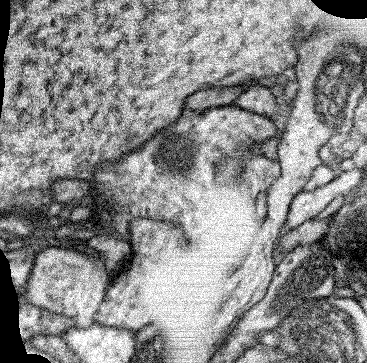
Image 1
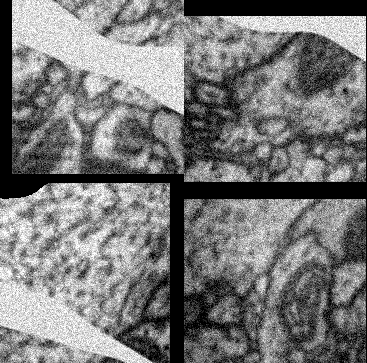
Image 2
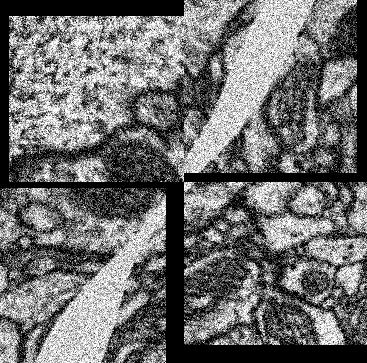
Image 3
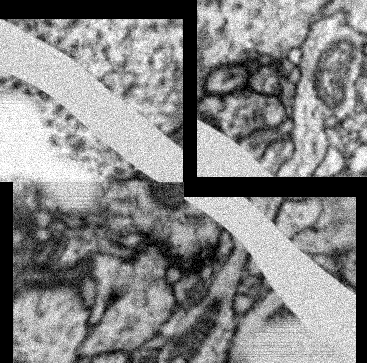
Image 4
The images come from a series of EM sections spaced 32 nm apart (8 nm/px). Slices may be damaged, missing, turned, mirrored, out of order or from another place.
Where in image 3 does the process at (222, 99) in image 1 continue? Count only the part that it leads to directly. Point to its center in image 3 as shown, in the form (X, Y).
(157, 111)

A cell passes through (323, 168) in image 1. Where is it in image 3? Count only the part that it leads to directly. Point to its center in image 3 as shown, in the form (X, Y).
(311, 203)

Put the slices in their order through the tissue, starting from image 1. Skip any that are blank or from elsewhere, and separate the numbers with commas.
1, 4, 2, 3

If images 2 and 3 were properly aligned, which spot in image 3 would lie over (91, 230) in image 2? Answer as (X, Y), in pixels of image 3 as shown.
(68, 43)

